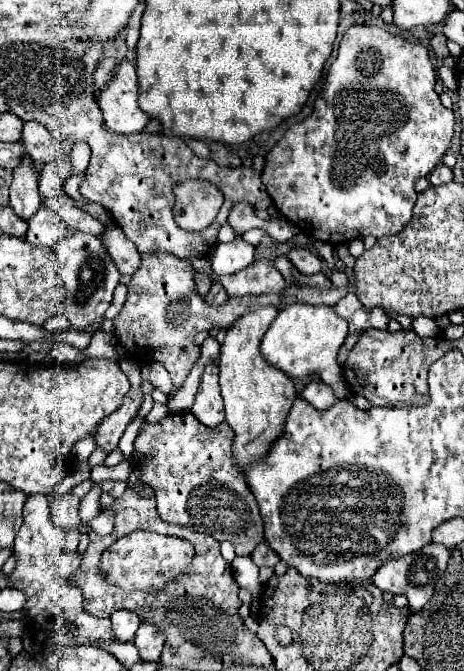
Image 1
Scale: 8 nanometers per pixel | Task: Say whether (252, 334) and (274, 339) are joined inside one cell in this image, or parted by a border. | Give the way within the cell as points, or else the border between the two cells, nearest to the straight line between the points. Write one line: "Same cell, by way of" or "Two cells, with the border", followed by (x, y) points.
Two cells, with the border (279, 312), (273, 323), (271, 323), (269, 330), (265, 333), (260, 346), (261, 353), (265, 356), (265, 359), (271, 365), (277, 367)

